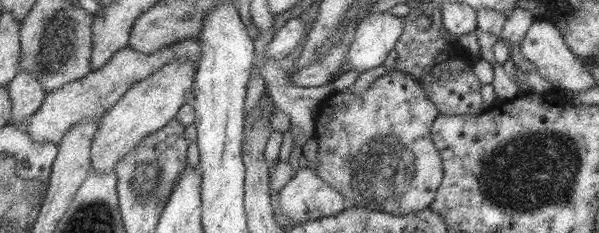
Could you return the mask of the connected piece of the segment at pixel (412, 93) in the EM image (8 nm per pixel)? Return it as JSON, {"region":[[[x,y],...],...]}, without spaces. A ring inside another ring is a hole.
{"region":[[[389,70],[371,81],[363,93],[332,91],[319,103],[317,113],[317,162],[310,165],[315,175],[336,189],[347,205],[395,216],[415,214],[430,205],[442,179],[441,155],[431,137],[431,124],[439,113],[407,73]]]}

